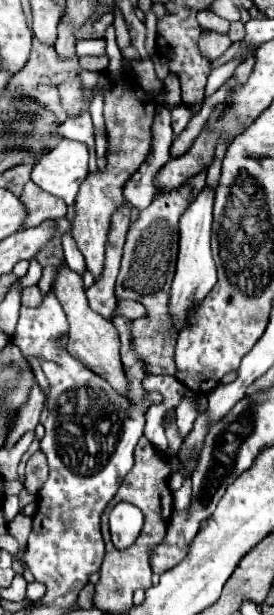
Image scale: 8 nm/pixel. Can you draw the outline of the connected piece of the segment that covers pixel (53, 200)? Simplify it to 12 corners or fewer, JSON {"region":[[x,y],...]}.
{"region":[[34,182],[20,200],[28,212],[22,228],[66,216],[66,204]]}

